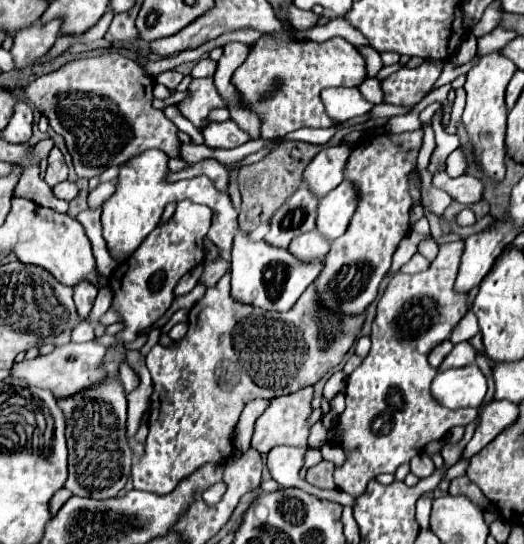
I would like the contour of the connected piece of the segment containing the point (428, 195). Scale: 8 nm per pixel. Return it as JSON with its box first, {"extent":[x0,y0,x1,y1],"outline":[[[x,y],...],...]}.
{"extent":[420,185,452,217],"outline":[[[420,185],[420,195],[422,195],[420,205],[426,205],[426,209],[432,209],[432,213],[434,213],[436,217],[442,217],[444,209],[452,203],[452,197],[450,197],[446,191],[436,189],[436,187],[424,189],[424,187]]]}

